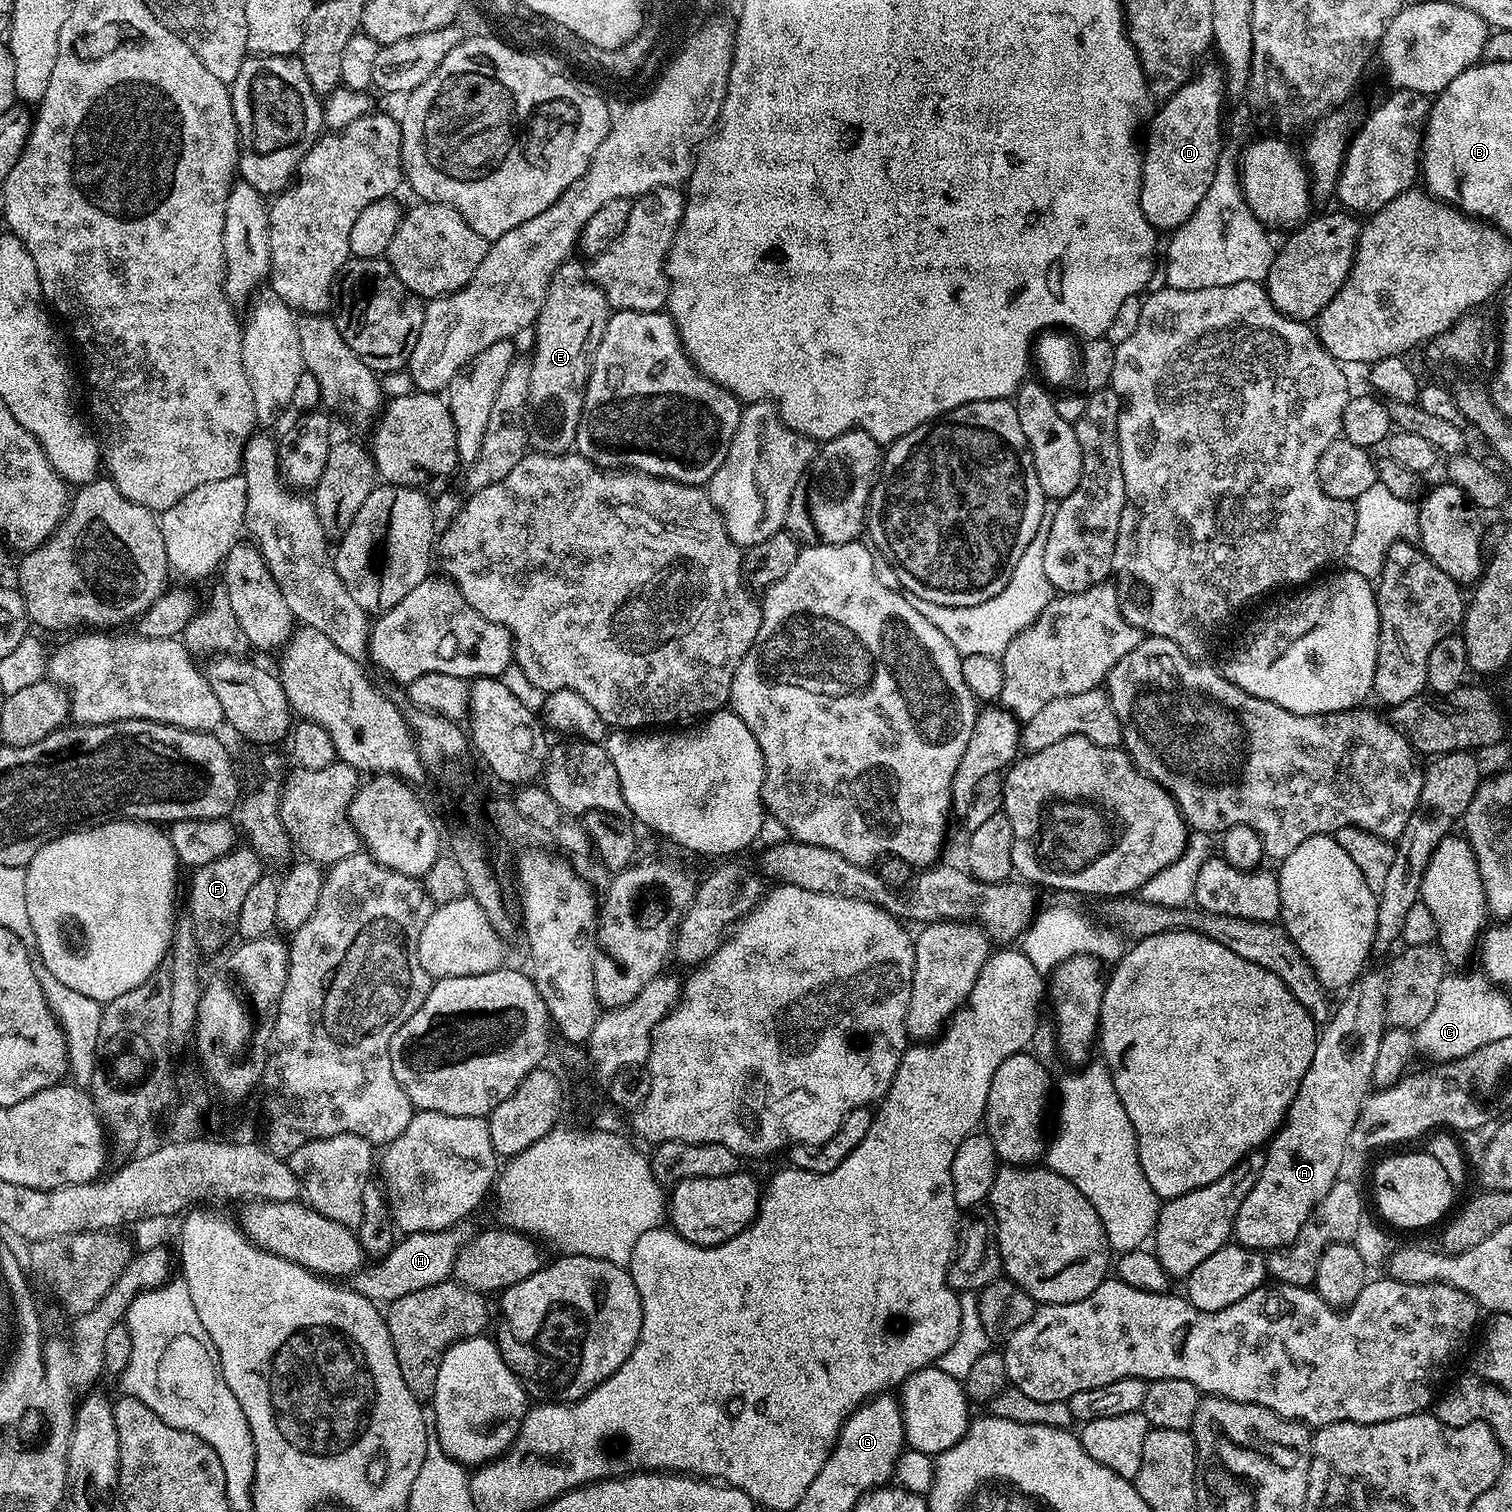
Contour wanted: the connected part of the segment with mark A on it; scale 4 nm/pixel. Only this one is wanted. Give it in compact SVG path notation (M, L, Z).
M1371 970L1363 973L1349 987L1346 994L1348 998L1341 1004L1336 1016L1338 1023L1334 1028L1326 1026L1319 1031L1314 1058L1309 1060L1308 1070L1300 1078L1300 1085L1292 1105L1288 1107L1284 1123L1267 1145L1268 1157L1260 1168L1260 1177L1253 1182L1249 1192L1243 1193L1240 1208L1236 1211L1234 1240L1243 1248L1275 1250L1293 1244L1296 1239L1292 1237L1292 1232L1300 1232L1303 1226L1300 1220L1308 1220L1304 1212L1311 1215L1316 1207L1312 1200L1316 1201L1320 1192L1326 1192L1324 1188L1330 1190L1339 1179L1339 1168L1349 1151L1351 1130L1372 1086L1373 1063L1376 1062L1379 1044L1386 1030L1384 1014L1386 1016L1388 1012L1387 981L1385 975L1383 977Z

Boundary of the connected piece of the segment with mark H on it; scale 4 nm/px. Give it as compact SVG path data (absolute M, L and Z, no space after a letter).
M444 1229L440 1232L412 1232L407 1233L392 1250L390 1256L368 1268L363 1267L349 1277L348 1286L350 1290L358 1293L378 1304L389 1304L406 1294L424 1289L428 1285L441 1284L451 1277L456 1250L456 1235L454 1229Z

